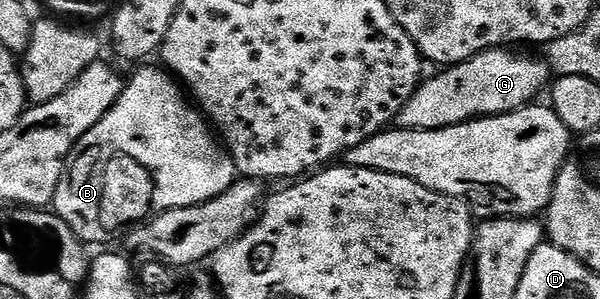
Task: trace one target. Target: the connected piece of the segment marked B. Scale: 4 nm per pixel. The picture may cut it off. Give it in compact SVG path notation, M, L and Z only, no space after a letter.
M147 66L127 79L116 106L78 140L64 167L54 212L76 233L81 243L100 242L123 226L143 223L153 212L202 204L226 192L237 181L234 160L214 137L203 113L195 105L184 103L186 94L181 83L167 69L155 70Z

